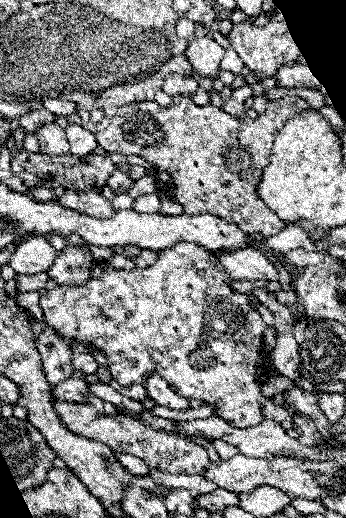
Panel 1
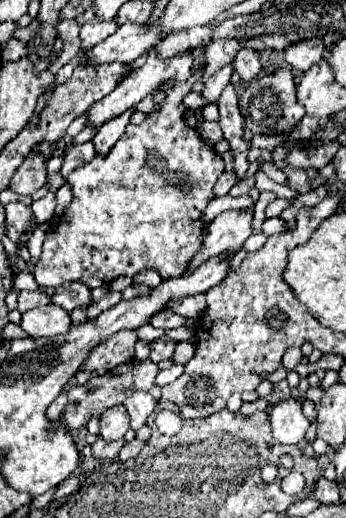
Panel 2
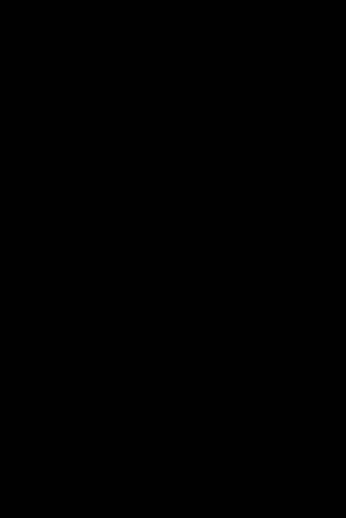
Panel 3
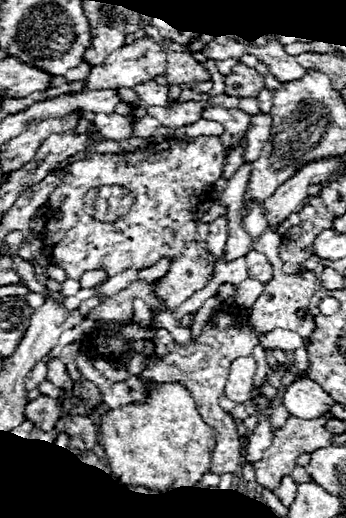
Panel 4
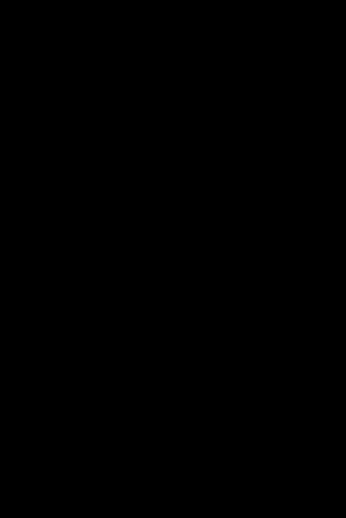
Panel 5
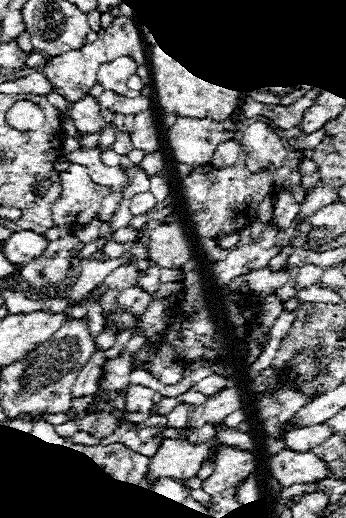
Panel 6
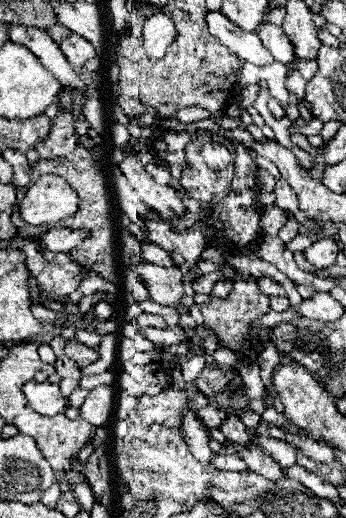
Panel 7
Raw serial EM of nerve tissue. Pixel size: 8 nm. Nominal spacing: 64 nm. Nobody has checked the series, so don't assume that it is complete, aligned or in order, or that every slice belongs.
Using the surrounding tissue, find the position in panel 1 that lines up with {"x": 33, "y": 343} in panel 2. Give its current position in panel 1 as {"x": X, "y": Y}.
{"x": 11, "y": 245}

